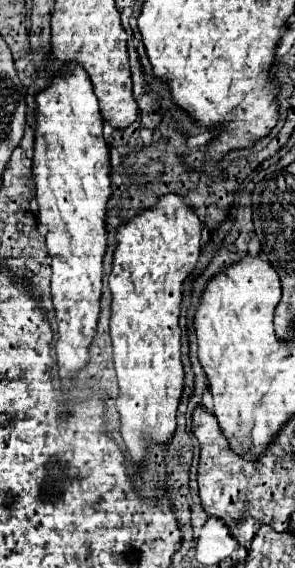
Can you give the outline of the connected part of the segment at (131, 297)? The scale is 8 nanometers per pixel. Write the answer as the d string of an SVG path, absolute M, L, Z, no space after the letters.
M165 195L151 211L143 211L131 223L123 223L117 231L117 251L113 255L113 273L109 277L109 287L113 295L111 307L111 341L113 359L119 381L117 411L121 417L121 437L125 447L135 461L141 465L147 457L151 445L165 445L175 433L175 417L179 399L185 387L185 373L181 363L181 295L183 281L191 275L201 253L201 223L191 207L183 203L179 195Z

